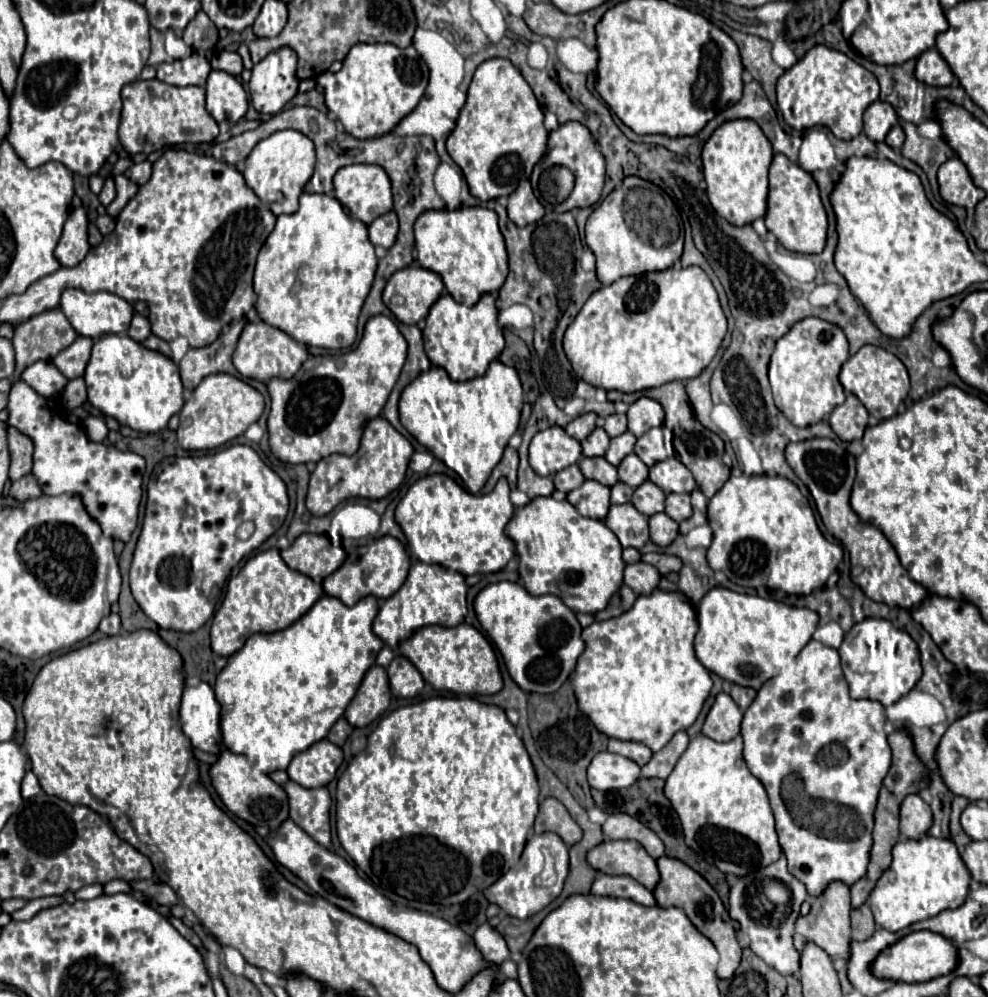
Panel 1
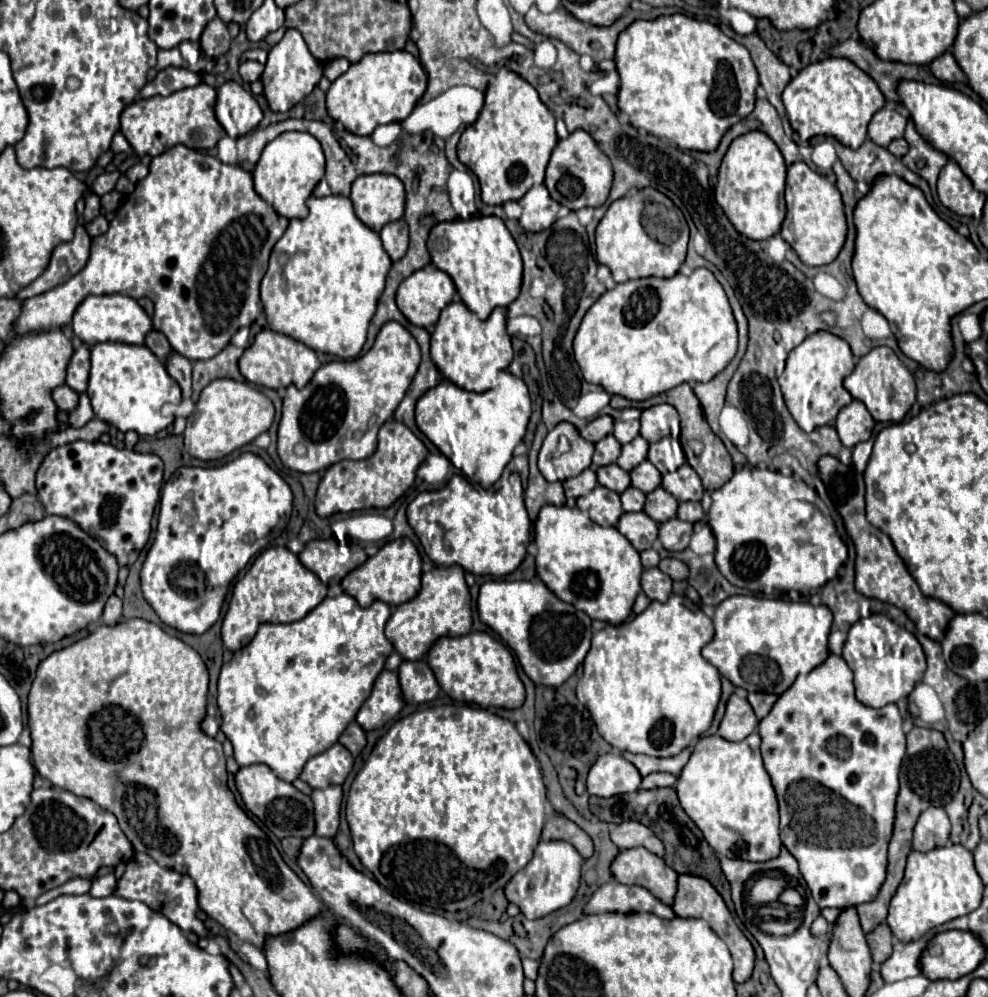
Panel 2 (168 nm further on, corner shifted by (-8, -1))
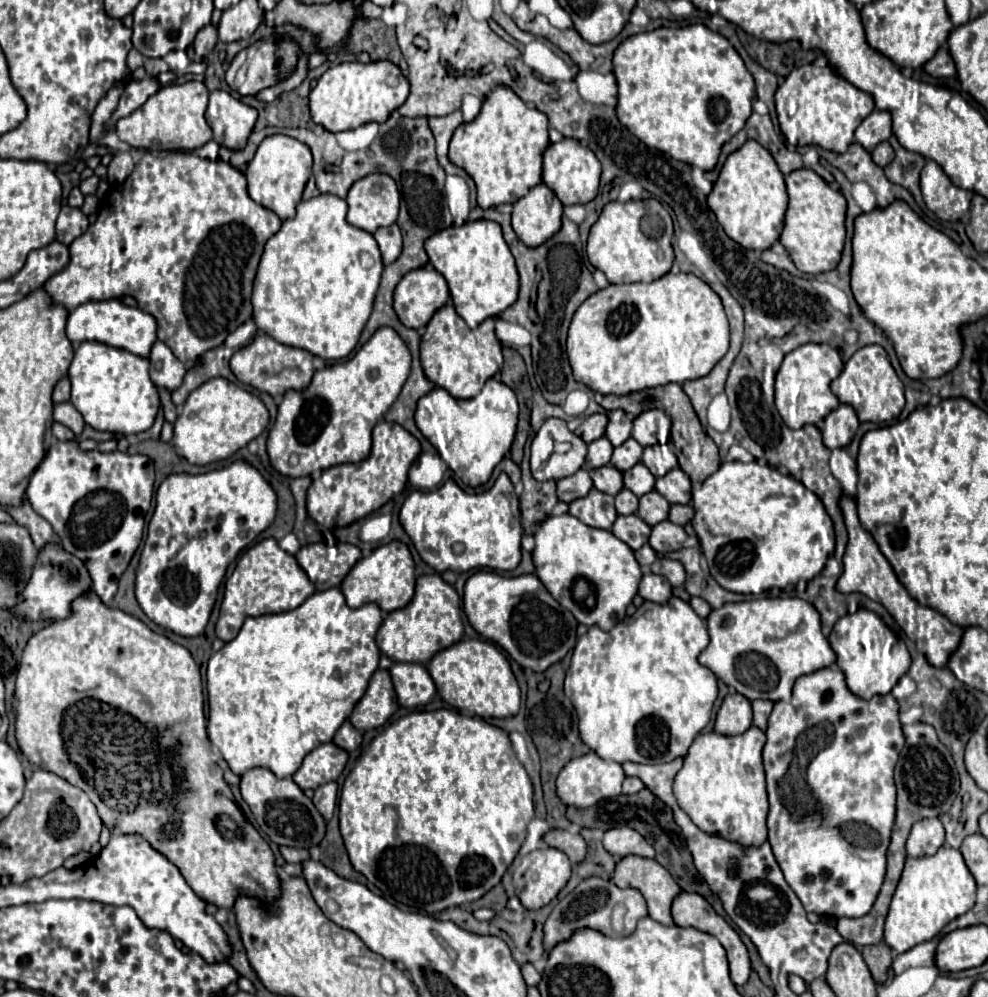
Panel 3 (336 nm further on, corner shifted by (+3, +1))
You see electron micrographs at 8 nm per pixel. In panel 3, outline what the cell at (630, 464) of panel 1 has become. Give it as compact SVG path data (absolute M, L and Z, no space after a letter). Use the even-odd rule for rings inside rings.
M637 464L631 470L623 472L623 480L625 480L625 488L629 488L635 496L643 496L651 492L655 486L655 476L643 464Z

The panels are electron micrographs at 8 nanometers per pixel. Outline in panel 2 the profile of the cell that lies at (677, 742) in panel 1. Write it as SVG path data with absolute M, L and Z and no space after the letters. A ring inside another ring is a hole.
M654 772L642 780L642 788L646 790L660 788L660 786L674 786L674 784L676 784L676 776L670 772Z

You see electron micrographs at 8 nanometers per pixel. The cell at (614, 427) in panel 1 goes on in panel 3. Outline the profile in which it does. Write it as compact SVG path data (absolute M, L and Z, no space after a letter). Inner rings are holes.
M627 418L621 422L609 422L605 436L611 440L613 446L621 446L627 438L631 438L631 428L633 428L633 424Z

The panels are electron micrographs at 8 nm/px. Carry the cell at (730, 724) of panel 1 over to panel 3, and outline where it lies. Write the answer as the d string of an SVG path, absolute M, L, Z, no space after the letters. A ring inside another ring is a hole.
M737 692L727 694L717 712L715 732L725 736L735 736L735 734L743 734L751 724L753 724L751 702Z

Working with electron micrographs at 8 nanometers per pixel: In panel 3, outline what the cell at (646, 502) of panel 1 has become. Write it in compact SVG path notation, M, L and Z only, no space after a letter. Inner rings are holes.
M651 490L649 494L639 498L639 512L637 514L649 526L655 526L657 522L663 522L669 516L669 508L671 508L671 504L657 490Z

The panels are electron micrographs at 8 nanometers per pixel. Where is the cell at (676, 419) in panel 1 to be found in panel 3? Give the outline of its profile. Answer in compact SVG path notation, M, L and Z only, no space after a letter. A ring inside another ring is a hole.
M665 384L665 386L655 386L655 388L647 388L647 390L641 390L641 392L631 392L631 394L625 394L625 396L603 396L603 402L601 406L605 410L625 410L633 416L639 416L641 412L645 410L653 410L653 408L659 408L663 410L669 418L671 418L671 436L673 436L673 442L675 442L675 454L679 458L679 468L691 478L693 484L701 484L709 474L713 474L719 466L721 466L721 458L719 458L719 450L715 446L715 442L705 434L705 430L701 428L701 422L687 398L687 394L683 392L683 388L679 384Z

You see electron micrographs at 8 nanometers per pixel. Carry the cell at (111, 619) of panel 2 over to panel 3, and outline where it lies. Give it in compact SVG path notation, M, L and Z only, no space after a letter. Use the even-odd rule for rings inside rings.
M55 442L45 460L37 466L33 472L29 486L27 486L27 498L31 508L41 514L57 532L59 544L73 556L77 556L89 570L91 576L91 588L99 594L103 604L111 604L115 592L117 592L117 578L125 572L129 566L145 526L145 514L151 508L153 498L153 484L155 484L155 468L151 458L141 454L123 454L123 452L109 452L103 454L99 450L81 452L77 442Z

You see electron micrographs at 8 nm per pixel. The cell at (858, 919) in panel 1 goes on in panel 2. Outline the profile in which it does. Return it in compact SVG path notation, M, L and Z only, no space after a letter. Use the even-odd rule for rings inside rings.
M882 922L872 932L868 932L866 942L868 942L868 948L870 948L876 964L880 964L880 960L886 960L888 952L892 952L892 932L890 932L888 924Z

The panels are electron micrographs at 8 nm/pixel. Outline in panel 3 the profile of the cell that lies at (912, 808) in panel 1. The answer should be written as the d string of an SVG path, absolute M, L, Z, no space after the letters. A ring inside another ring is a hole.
M925 818L917 824L913 824L909 842L907 842L907 854L913 858L931 856L935 854L945 842L945 828L939 818Z

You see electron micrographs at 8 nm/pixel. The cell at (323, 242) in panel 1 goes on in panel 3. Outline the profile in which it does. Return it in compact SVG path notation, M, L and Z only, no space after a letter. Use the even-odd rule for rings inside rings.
M319 194L311 200L305 200L305 202L299 202L297 204L297 216L291 218L291 220L285 220L281 230L269 238L269 242L265 244L265 252L261 256L261 262L259 262L259 270L257 270L257 276L255 276L255 286L253 286L253 320L257 324L257 328L265 334L269 334L271 338L275 338L277 342L285 344L285 346L293 346L293 348L301 348L301 350L307 350L311 352L313 356L319 356L323 360L341 360L341 358L347 358L353 348L357 346L359 342L359 336L371 316L371 310L373 310L373 300L375 300L375 294L377 294L377 288L379 288L379 280L381 280L381 272L383 272L383 262L381 262L381 252L379 252L379 246L373 238L373 234L353 226L347 222L347 202L335 194Z

